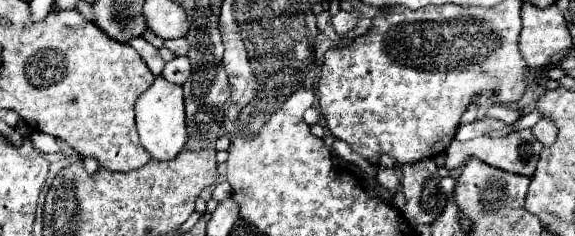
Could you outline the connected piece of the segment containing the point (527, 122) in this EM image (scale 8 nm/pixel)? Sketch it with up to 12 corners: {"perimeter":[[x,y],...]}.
{"perimeter":[[538,109],[524,115],[512,131],[522,131],[522,129],[532,129],[538,119],[540,111]]}

